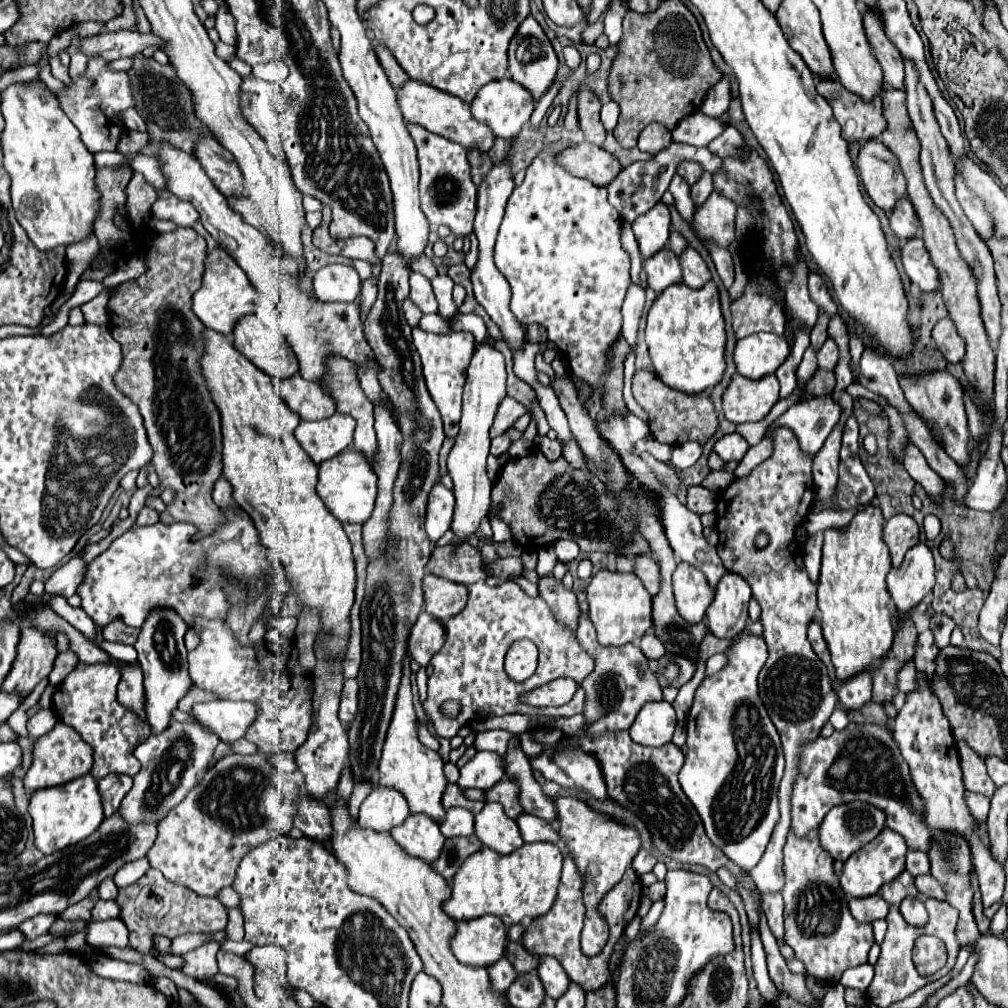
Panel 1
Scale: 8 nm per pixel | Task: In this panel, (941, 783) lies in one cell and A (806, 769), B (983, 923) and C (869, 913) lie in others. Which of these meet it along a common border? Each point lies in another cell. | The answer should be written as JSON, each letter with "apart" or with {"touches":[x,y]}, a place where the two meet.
{"A":{"touches":[911,779]},"B":{"touches":[979,891]},"C":"apart"}

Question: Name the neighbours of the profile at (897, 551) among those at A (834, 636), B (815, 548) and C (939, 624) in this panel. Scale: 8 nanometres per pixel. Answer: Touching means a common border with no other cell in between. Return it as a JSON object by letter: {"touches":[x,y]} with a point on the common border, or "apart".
{"A":{"touches":[887,545]},"B":"apart","C":"apart"}

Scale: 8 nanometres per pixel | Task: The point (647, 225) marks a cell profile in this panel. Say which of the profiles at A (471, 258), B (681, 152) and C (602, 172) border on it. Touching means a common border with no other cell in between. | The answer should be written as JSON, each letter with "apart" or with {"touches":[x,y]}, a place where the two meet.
{"A":"apart","B":{"touches":[645,212]},"C":"apart"}

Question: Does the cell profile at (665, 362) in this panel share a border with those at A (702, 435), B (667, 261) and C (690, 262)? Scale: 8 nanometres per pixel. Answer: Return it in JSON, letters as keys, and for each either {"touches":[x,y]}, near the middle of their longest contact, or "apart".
{"A":{"touches":[676,389]},"B":{"touches":[670,285]},"C":{"touches":[696,287]}}

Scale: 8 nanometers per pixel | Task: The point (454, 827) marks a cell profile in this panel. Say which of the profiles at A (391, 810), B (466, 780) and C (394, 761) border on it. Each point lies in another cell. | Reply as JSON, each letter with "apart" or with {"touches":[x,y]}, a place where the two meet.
{"A":"apart","B":"apart","C":{"touches":[443,816]}}

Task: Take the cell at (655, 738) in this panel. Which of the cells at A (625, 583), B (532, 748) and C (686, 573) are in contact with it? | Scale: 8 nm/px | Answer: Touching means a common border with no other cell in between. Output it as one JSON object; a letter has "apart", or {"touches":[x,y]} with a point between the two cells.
{"A":"apart","B":"apart","C":"apart"}

